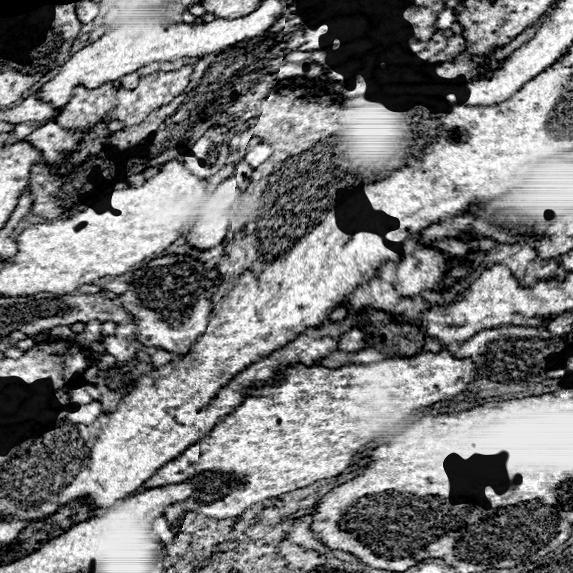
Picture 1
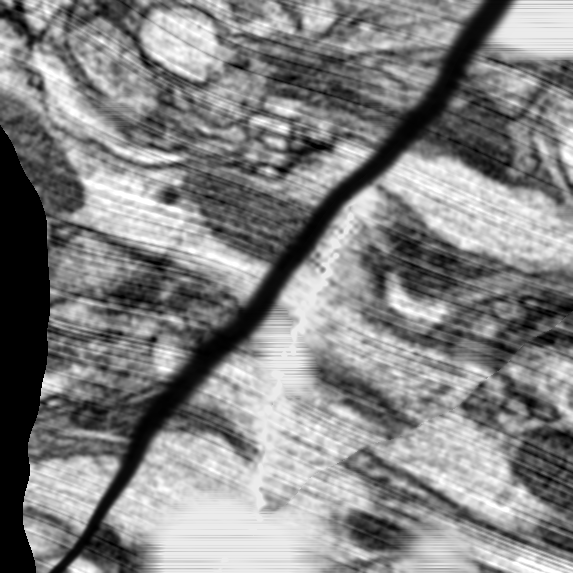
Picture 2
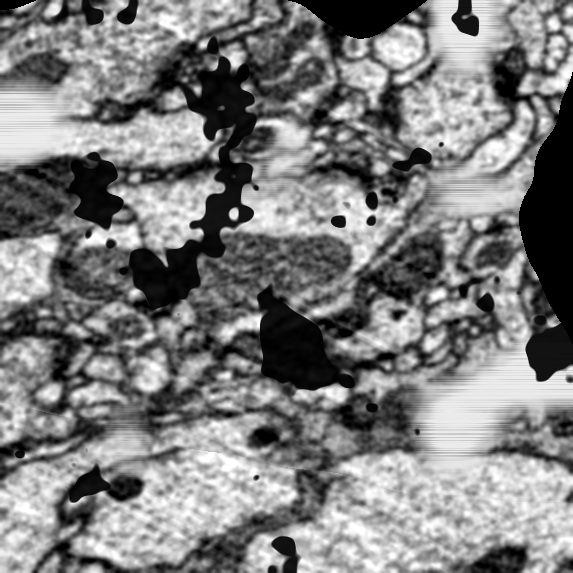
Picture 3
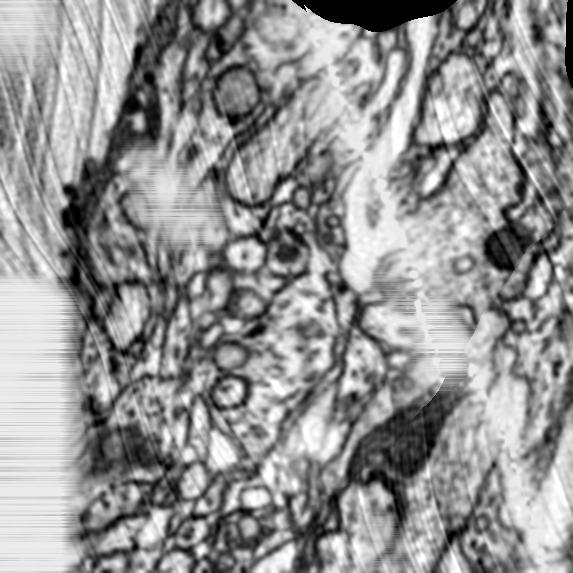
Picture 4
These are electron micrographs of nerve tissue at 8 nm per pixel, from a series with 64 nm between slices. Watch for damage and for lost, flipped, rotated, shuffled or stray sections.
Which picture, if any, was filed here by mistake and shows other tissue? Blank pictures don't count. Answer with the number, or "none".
4

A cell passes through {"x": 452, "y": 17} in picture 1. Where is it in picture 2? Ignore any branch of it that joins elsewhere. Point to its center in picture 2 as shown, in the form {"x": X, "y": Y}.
{"x": 180, "y": 99}

